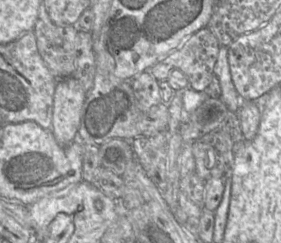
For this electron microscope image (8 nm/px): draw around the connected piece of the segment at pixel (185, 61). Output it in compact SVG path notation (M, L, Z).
M204 27L187 38L177 50L153 65L149 72L157 81L166 81L174 69L179 69L186 75L193 90L204 92L214 76L219 48L220 44L215 35L208 27Z

